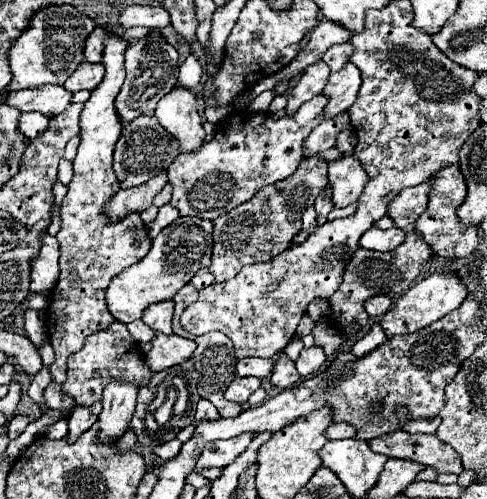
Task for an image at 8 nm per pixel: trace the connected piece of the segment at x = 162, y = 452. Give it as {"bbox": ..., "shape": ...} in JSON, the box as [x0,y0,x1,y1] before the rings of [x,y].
{"bbox":[153,438,181,460],"shape":[[[173,438],[173,440],[165,442],[165,444],[159,444],[159,446],[155,446],[155,448],[153,448],[153,454],[157,454],[161,460],[169,460],[169,458],[177,456],[179,448],[181,448],[181,442],[179,442],[177,438]]]}

